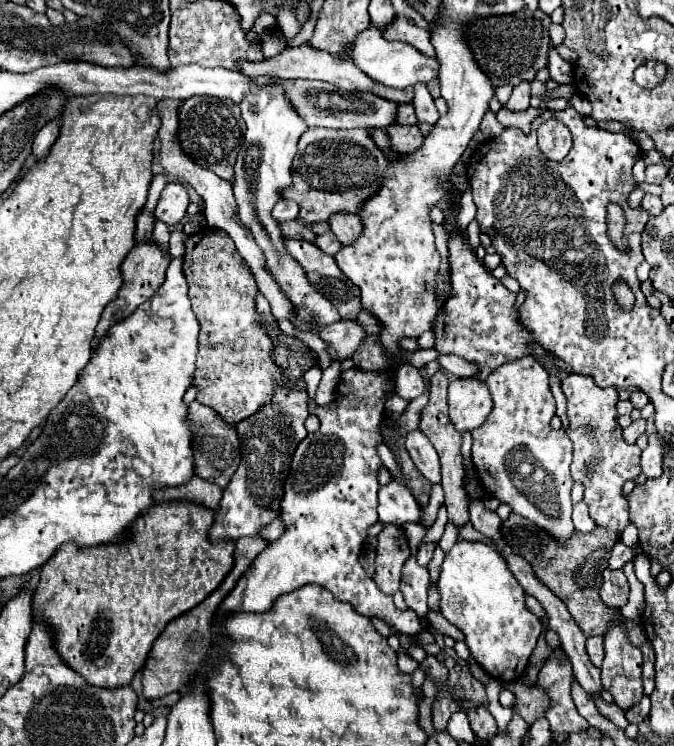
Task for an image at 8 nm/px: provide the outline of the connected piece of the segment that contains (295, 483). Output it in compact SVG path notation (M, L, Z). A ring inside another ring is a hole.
M359 368L343 370L337 388L337 408L329 406L317 406L315 416L319 418L321 426L315 434L307 434L307 438L297 446L293 464L291 464L291 476L285 480L285 494L281 500L281 520L285 524L285 532L279 536L279 540L265 546L261 554L253 560L249 570L245 570L245 576L237 580L237 586L225 596L225 602L221 602L219 610L229 612L267 612L273 602L287 592L293 592L305 584L319 584L331 594L341 600L349 602L361 616L367 618L379 618L385 624L397 628L403 634L417 634L423 632L423 626L413 610L399 610L393 604L393 596L381 594L373 578L369 578L359 562L359 556L365 550L365 538L367 528L379 521L377 472L383 466L377 446L383 444L381 424L385 420L385 400L389 394L395 392L395 376L391 370L377 370L377 372L365 372Z

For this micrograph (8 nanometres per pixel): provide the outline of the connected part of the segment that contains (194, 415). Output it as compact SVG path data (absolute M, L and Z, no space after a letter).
M191 402L189 404L189 422L193 424L201 424L203 428L199 430L199 434L193 436L193 458L195 458L195 474L203 480L209 480L213 484L217 484L219 488L225 488L231 480L231 476L235 474L239 462L241 462L241 454L239 454L239 440L235 434L235 428L227 426L219 414L209 408L209 406L201 406L201 402Z

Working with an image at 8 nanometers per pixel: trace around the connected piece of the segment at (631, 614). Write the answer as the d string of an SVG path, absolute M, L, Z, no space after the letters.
M632 562L626 564L622 570L628 579L630 591L628 603L620 611L624 617L640 621L645 608L644 586L637 579Z

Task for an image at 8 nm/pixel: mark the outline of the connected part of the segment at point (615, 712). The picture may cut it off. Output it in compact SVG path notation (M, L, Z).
M601 695L595 696L593 698L598 710L600 713L605 716L605 718L609 719L609 721L613 722L618 728L625 730L629 725L629 722L625 718L624 712L619 709L616 704L608 704L603 700Z

